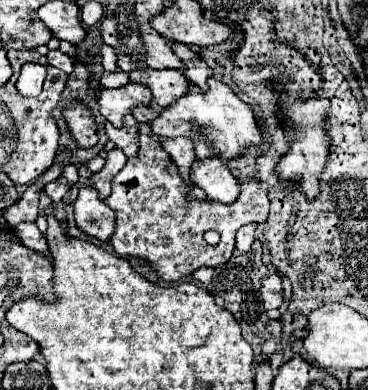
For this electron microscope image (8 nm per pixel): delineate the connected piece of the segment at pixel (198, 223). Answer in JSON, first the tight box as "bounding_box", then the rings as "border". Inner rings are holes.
{"bounding_box":[105,133,269,281],"border":[[[137,133],[139,153],[127,159],[127,165],[115,175],[113,191],[105,203],[115,211],[115,233],[111,245],[119,255],[147,259],[165,281],[177,281],[199,267],[217,267],[229,261],[235,249],[235,231],[245,223],[263,223],[269,213],[267,185],[257,179],[239,181],[239,197],[233,203],[185,201],[187,185],[179,167],[165,153],[163,145],[149,135]],[[215,229],[221,235],[217,245],[209,245],[203,233]]]}

